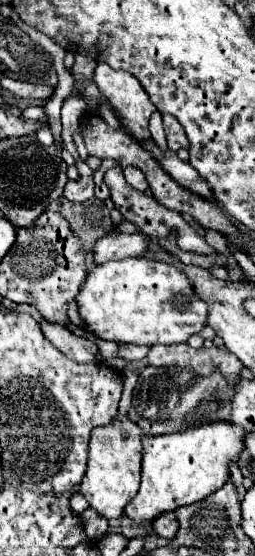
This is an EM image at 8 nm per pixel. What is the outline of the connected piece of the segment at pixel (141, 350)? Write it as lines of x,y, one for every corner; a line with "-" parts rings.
126,344
118,349
118,356
128,361
144,359
148,354
148,346

